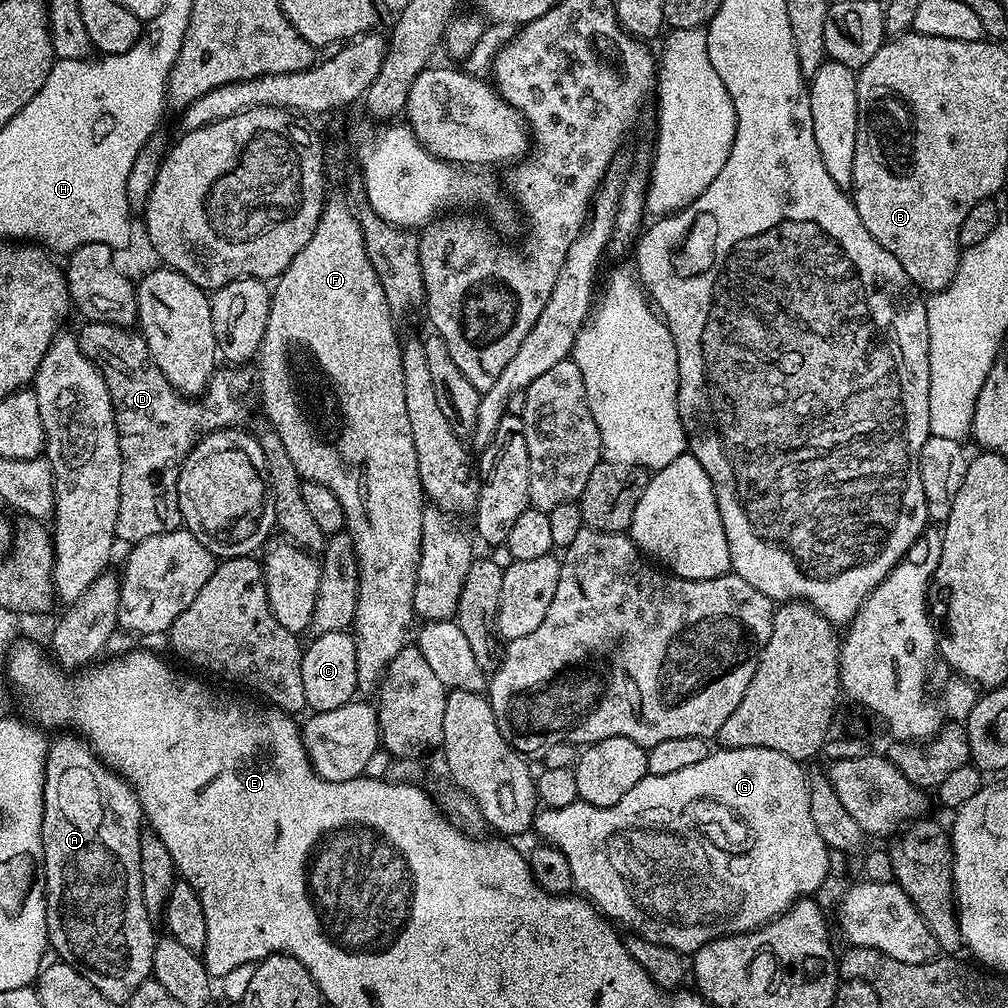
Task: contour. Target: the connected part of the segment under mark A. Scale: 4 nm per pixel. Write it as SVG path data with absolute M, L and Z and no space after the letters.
M60 734L48 746L48 756L44 760L44 813L42 814L42 842L44 843L44 886L42 889L43 903L47 904L46 926L48 927L48 943L51 951L57 952L63 963L77 968L95 988L107 998L109 1005L127 1005L128 999L152 976L154 950L158 939L158 932L152 929L153 917L148 915L146 906L142 902L142 874L140 873L140 833L144 811L140 809L140 799L132 789L131 783L114 768L109 768L95 752L91 744L79 734Z

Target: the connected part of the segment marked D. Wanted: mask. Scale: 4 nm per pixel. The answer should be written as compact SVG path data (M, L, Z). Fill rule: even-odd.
M88 322L83 326L85 328L78 332L82 354L86 354L86 358L95 362L112 395L118 430L118 446L122 454L122 482L120 483L116 538L123 543L125 540L125 545L131 546L146 538L154 538L154 534L173 532L175 528L181 527L178 478L182 466L198 441L210 435L211 432L220 432L223 428L230 428L241 423L239 420L244 416L244 404L240 399L248 388L248 380L240 373L243 371L239 367L224 366L212 373L208 387L199 396L185 398L170 386L170 382L166 382L158 366L152 363L143 336L113 324Z

